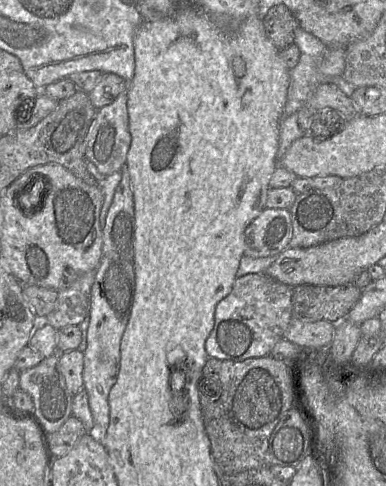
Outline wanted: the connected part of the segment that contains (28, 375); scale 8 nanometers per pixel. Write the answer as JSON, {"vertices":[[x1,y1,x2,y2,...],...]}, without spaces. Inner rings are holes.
{"vertices":[[60,351,44,358,37,366,20,372,20,389,28,393,34,402,34,415,40,420,49,433,56,432,72,416,74,395,68,390,65,380,59,371]]}

